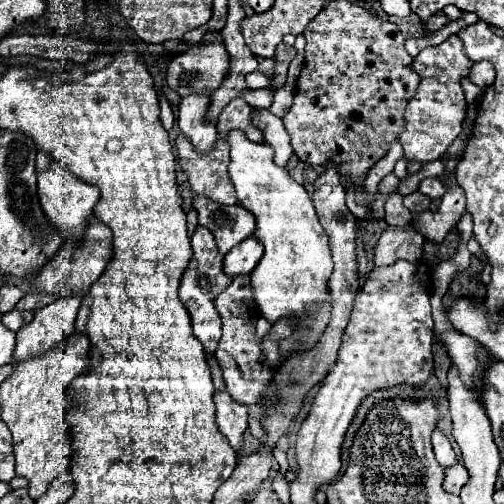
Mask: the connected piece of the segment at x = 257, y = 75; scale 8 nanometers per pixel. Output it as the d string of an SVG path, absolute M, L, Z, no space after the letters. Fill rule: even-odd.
M254 71L246 77L246 87L248 89L262 89L262 87L268 87L270 85L270 77L260 73L260 71Z

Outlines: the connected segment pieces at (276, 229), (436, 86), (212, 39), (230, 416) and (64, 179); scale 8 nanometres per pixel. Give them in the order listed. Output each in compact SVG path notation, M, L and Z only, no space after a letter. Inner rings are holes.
M232 129L224 139L230 147L228 173L236 189L238 203L256 217L254 237L264 245L264 255L250 275L256 305L270 323L280 317L296 315L300 319L300 329L306 329L296 331L294 337L282 341L282 355L298 349L300 345L312 347L330 321L330 297L326 297L326 281L334 263L310 193L290 177L286 167L274 163L274 149L266 141L254 143L240 129Z
M450 35L444 43L426 47L414 57L414 71L420 75L420 85L406 107L406 129L400 137L404 147L404 157L408 161L430 163L438 161L444 151L454 143L454 139L462 133L462 121L466 117L468 103L464 99L464 91L460 87L460 79L468 75L474 63L464 55L462 41L458 35Z
M206 31L206 37L200 45L188 49L186 53L180 53L176 55L170 65L168 65L168 71L166 71L166 83L180 95L180 97L186 97L186 95L206 95L210 97L220 85L222 81L226 79L226 73L230 73L230 55L226 53L226 45L220 37L220 31Z
M216 391L214 393L216 403L216 421L220 431L226 435L230 445L238 451L244 441L244 431L248 427L248 407L234 401L228 391Z
M50 161L50 169L38 173L40 207L42 207L44 215L48 217L48 221L64 233L66 243L74 241L74 245L78 245L82 241L86 227L90 223L94 205L98 203L98 197L100 197L98 189L94 189L92 185L86 185L84 181L78 181L76 177L70 177L70 173L66 173L66 169L62 169L62 165L54 165L54 161Z

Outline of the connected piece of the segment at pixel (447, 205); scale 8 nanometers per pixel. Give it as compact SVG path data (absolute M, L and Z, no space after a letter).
M458 185L448 187L448 191L442 197L442 205L436 213L424 213L414 217L414 227L428 237L432 243L442 243L448 229L452 229L454 223L460 221L464 213L464 193Z

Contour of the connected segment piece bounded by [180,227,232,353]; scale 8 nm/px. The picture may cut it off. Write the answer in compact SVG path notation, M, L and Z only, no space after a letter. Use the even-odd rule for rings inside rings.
M196 227L192 235L192 259L180 281L180 299L192 317L194 335L202 341L206 353L214 353L220 339L222 321L214 309L214 295L218 295L232 281L230 277L226 277L226 273L222 273L222 257L224 255L218 251L214 235L206 227Z

